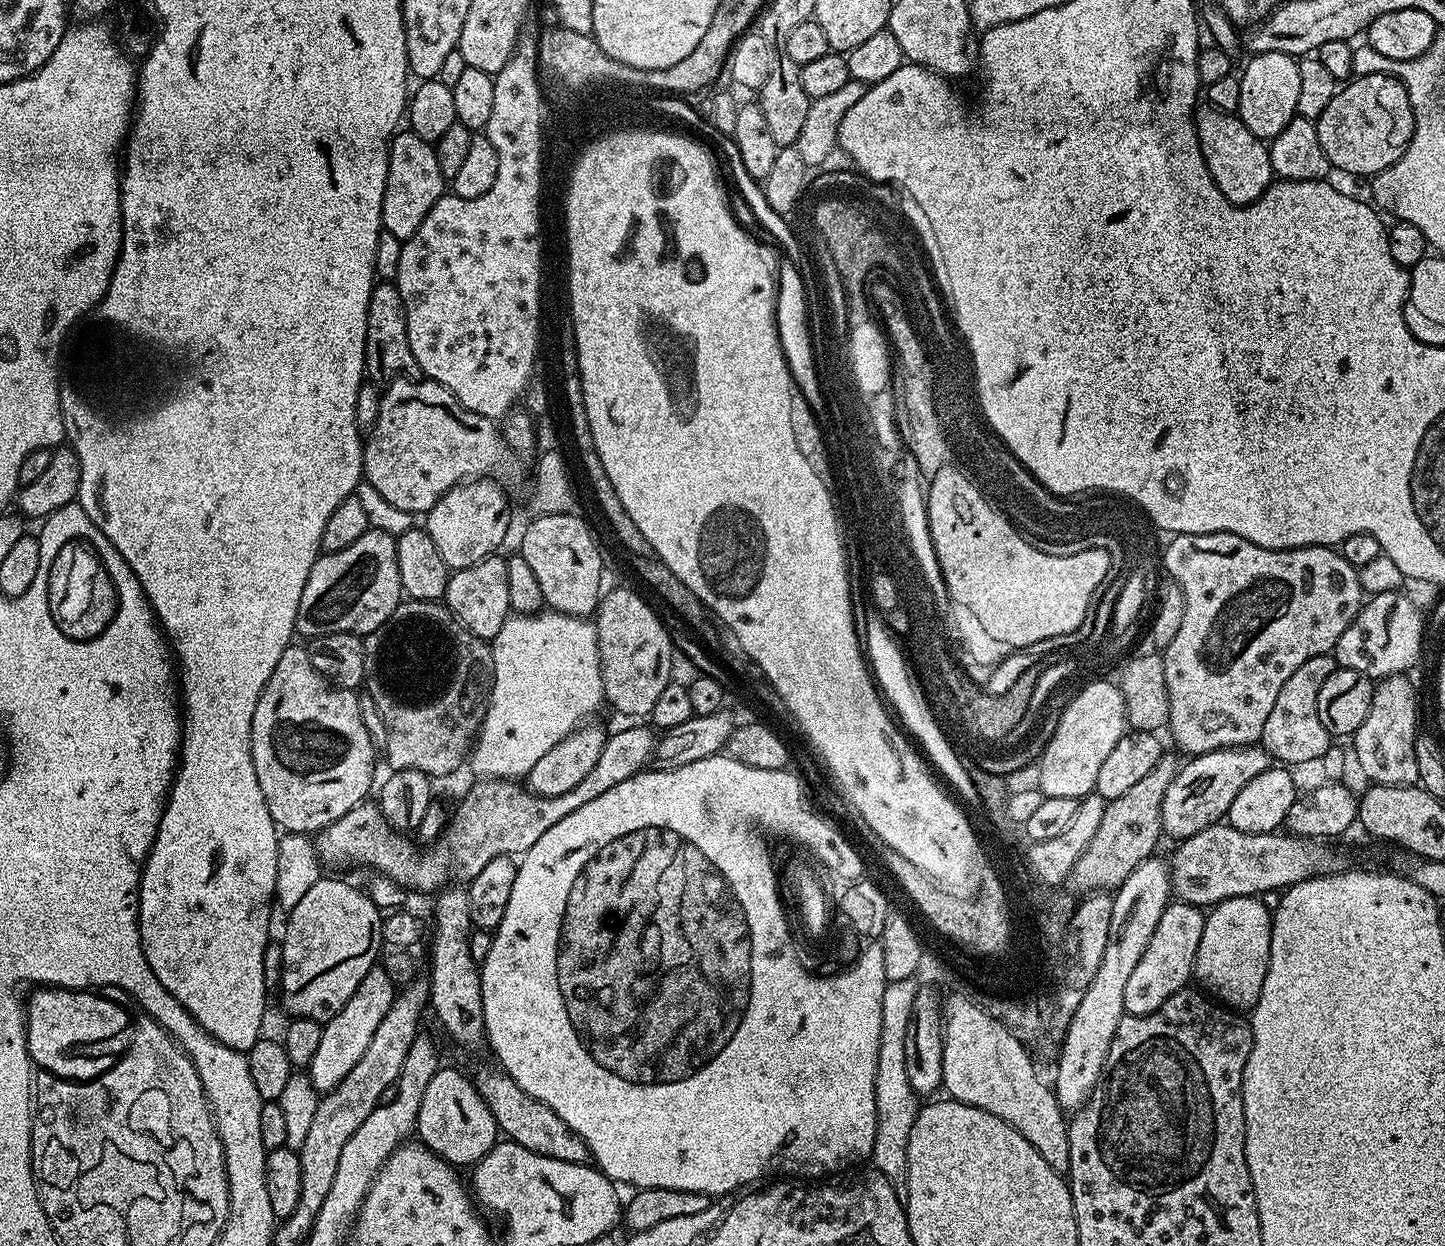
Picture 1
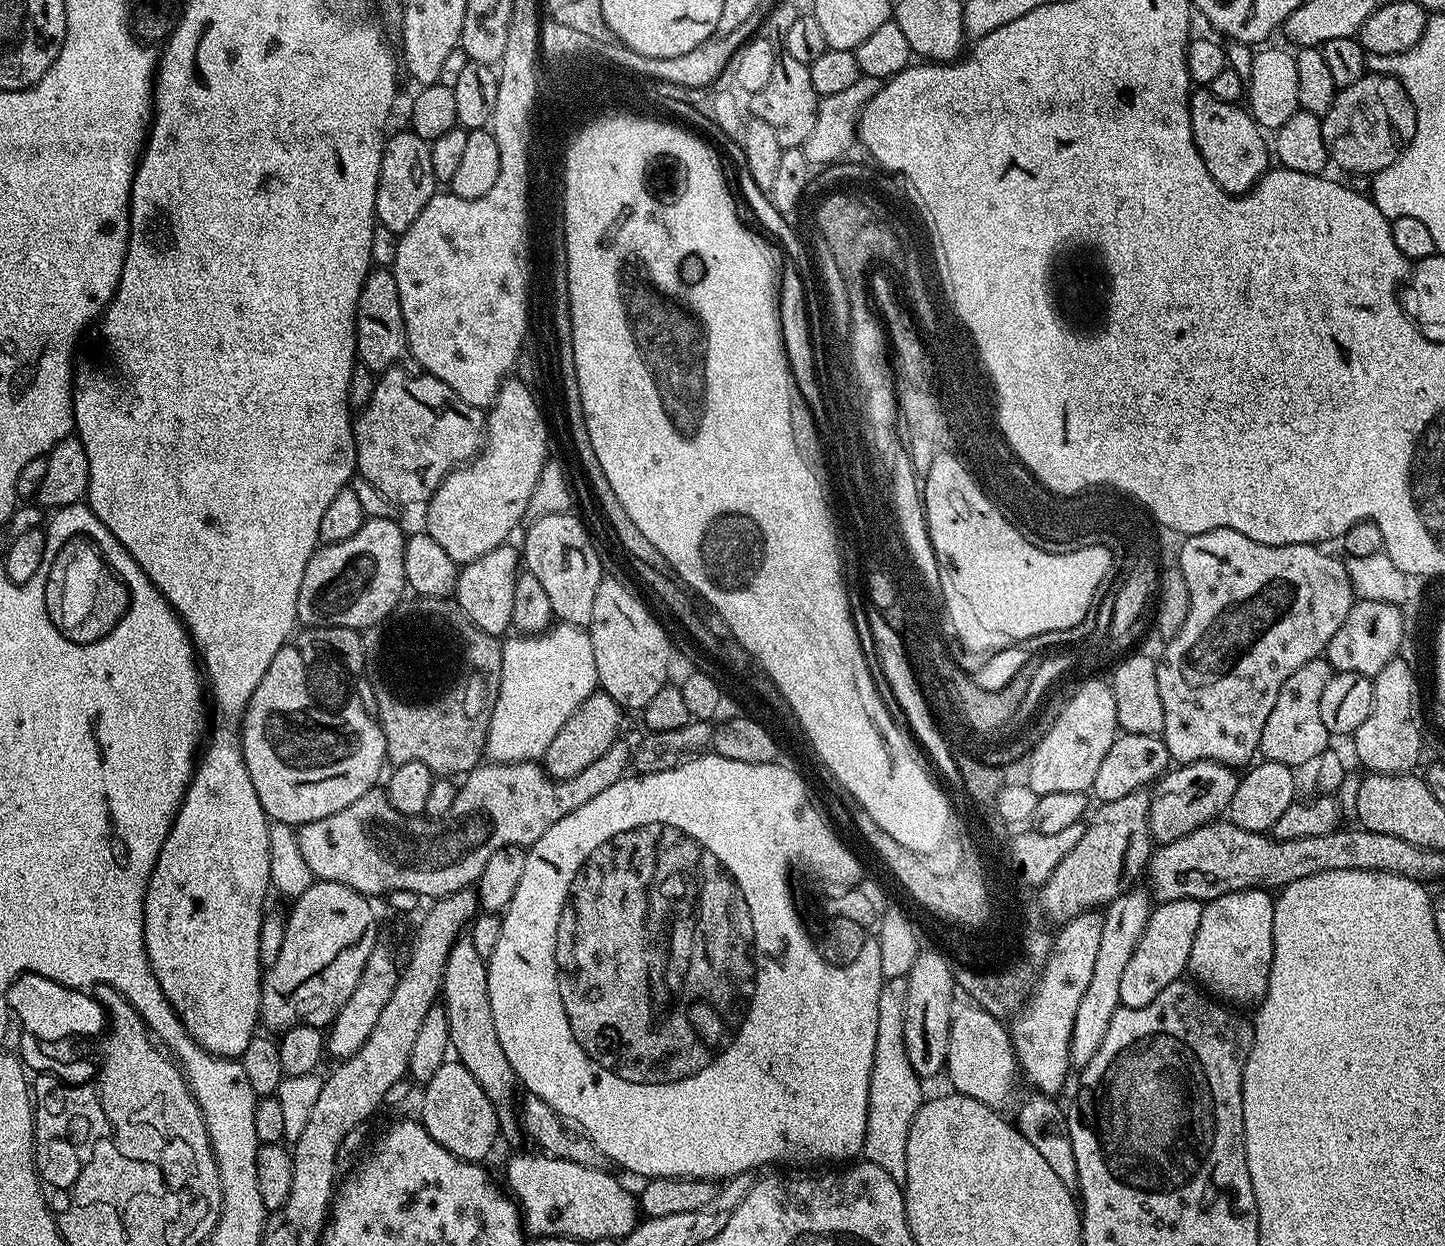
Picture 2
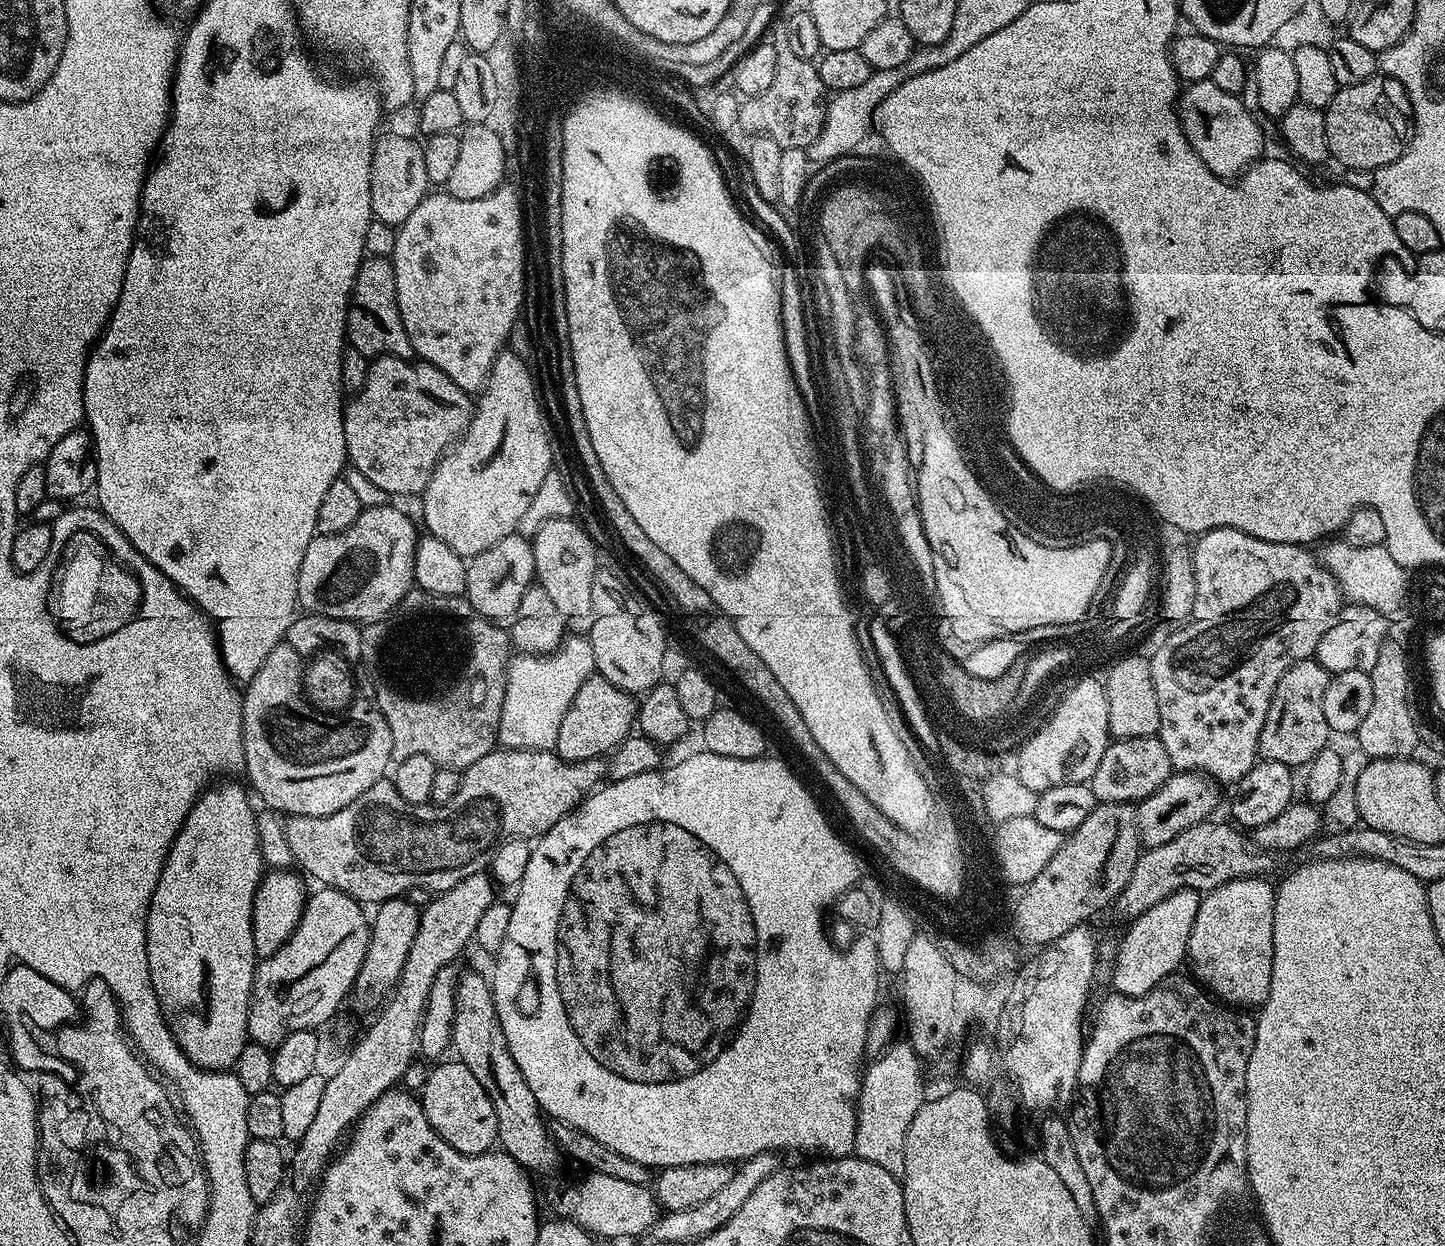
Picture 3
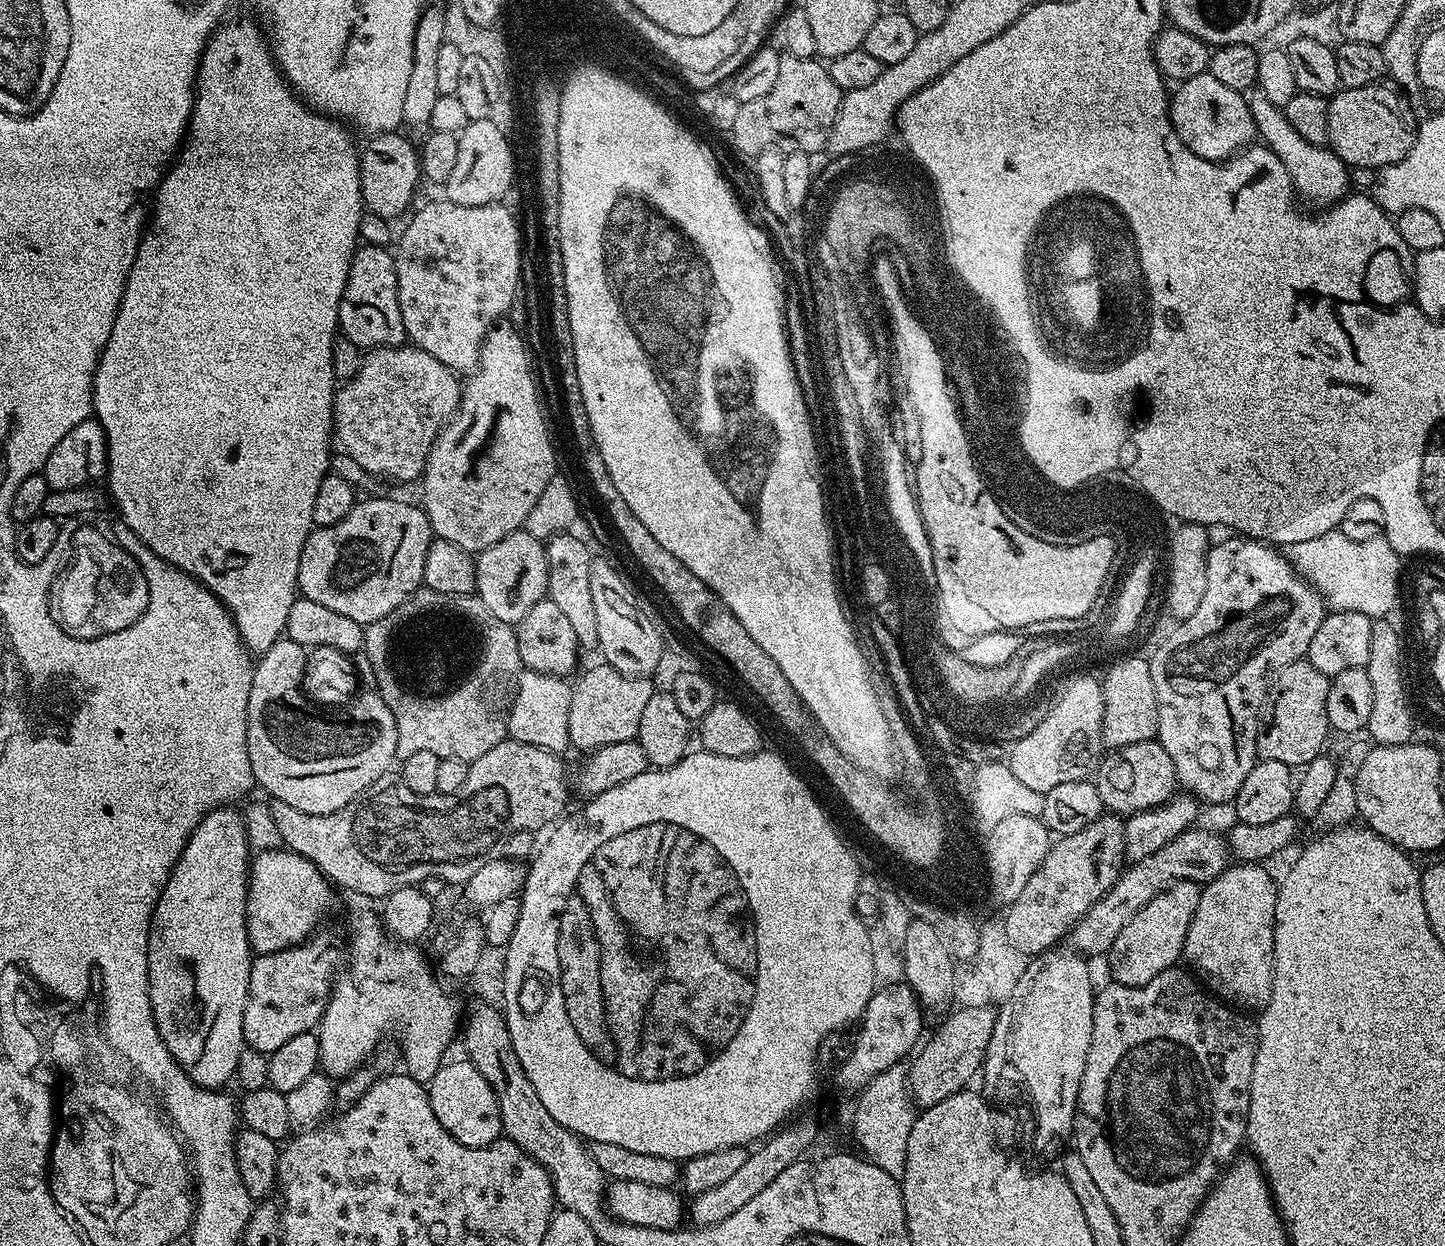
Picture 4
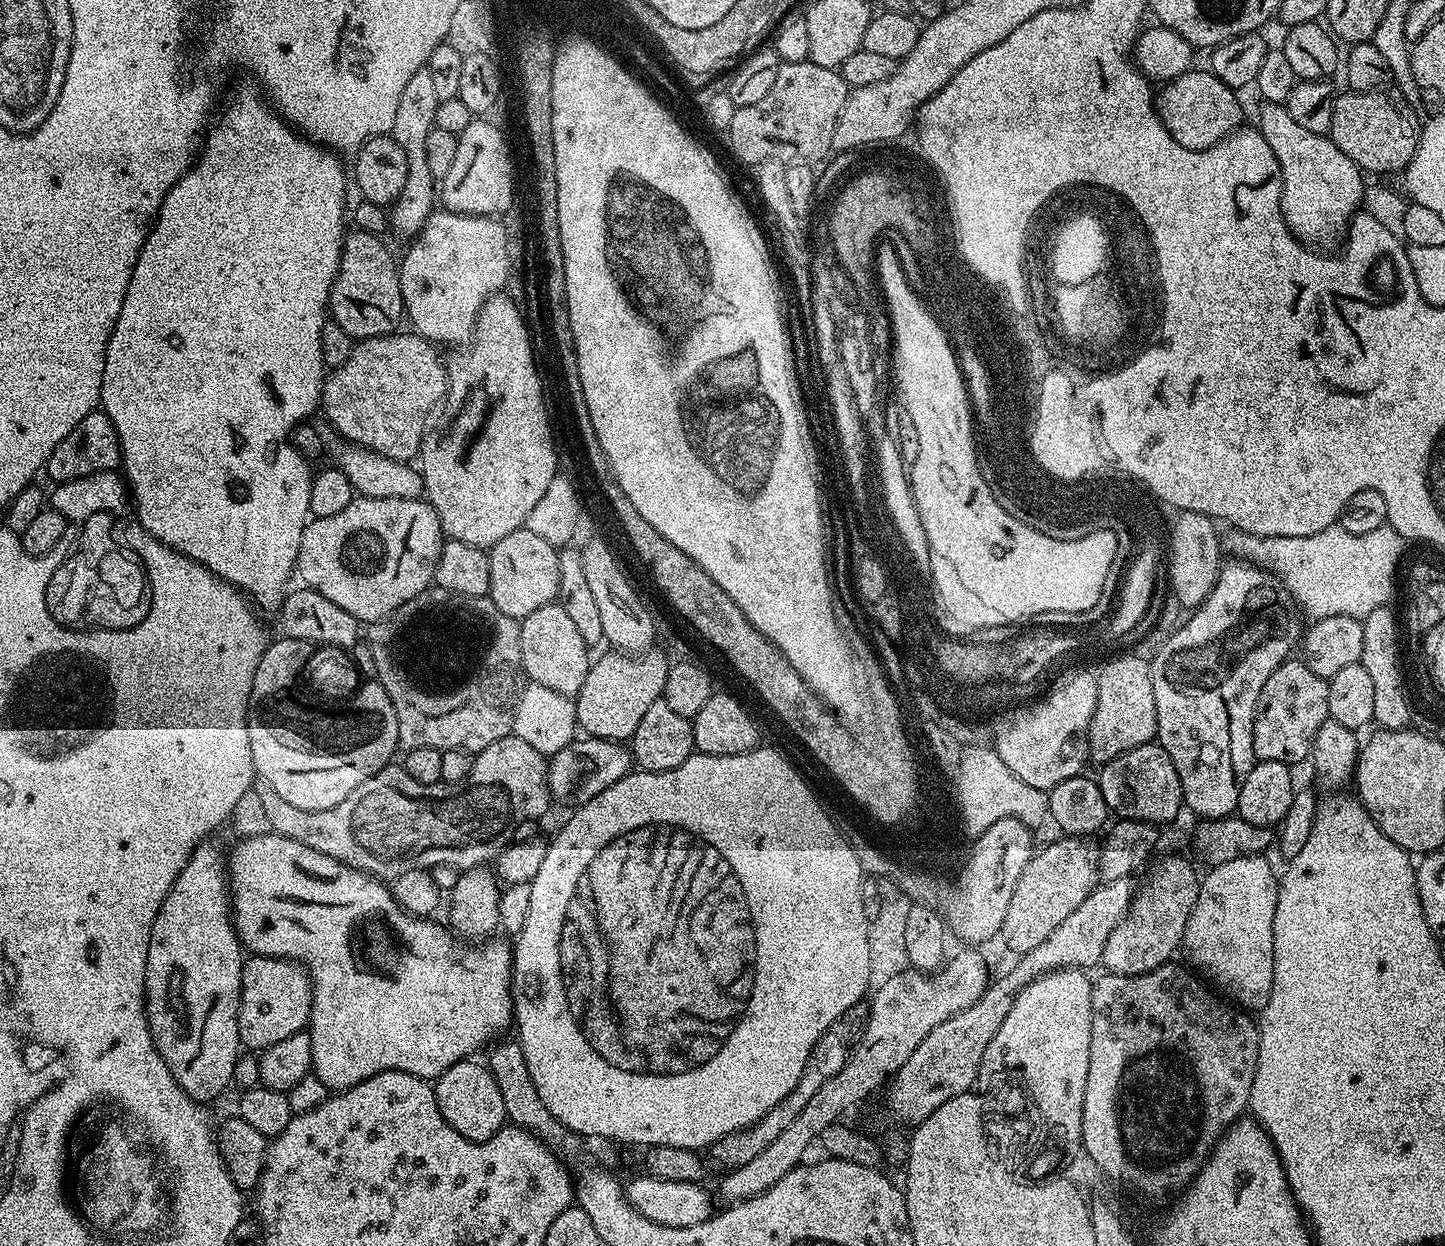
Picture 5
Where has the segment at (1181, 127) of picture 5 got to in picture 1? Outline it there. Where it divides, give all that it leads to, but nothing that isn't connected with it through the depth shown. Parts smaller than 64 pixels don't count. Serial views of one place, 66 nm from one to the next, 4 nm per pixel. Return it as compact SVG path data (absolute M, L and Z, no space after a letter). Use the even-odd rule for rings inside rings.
M1201 107L1196 113L1196 133L1204 161L1210 170L1210 178L1214 178L1218 190L1222 190L1222 194L1230 203L1253 204L1255 200L1262 198L1265 190L1274 183L1268 144L1258 140L1254 134L1250 134L1250 130L1246 130L1246 126L1241 122L1239 115L1224 112L1221 108Z

